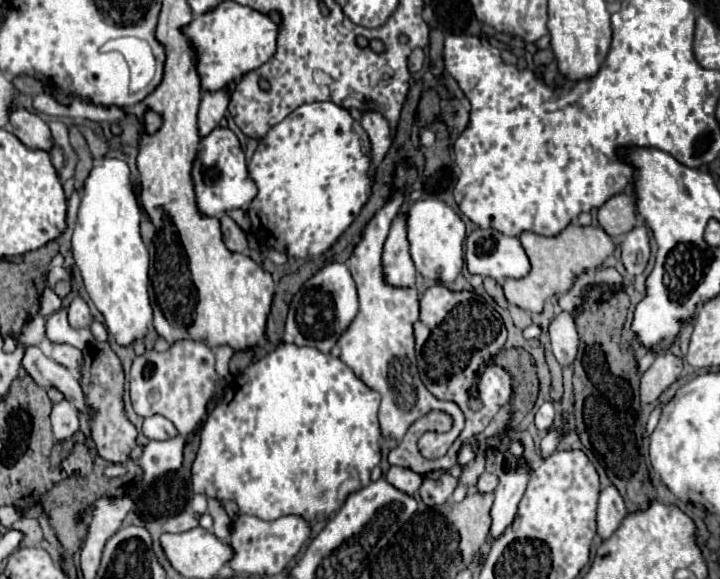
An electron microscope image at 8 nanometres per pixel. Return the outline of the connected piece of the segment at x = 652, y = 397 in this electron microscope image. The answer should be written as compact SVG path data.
M671 352L657 356L641 378L641 402L657 402L661 392L671 386L681 374L683 360Z

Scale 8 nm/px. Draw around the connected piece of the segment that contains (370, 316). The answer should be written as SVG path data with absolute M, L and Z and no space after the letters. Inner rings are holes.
M399 164L395 172L395 194L387 202L385 208L381 208L373 220L367 224L361 242L355 246L351 258L349 258L349 270L355 276L357 294L359 294L359 314L355 316L353 324L347 328L347 332L339 338L339 342L333 346L331 356L339 358L343 364L347 364L357 378L365 382L367 388L381 394L381 408L379 408L379 424L381 424L381 436L401 440L407 432L407 428L421 416L425 416L429 410L443 410L451 414L453 428L445 434L427 432L423 434L421 454L425 458L441 458L449 446L457 440L465 426L465 418L461 408L455 402L441 402L435 398L421 382L417 372L417 360L415 360L415 338L413 338L413 324L419 318L419 294L415 288L411 290L399 290L393 286L387 286L383 282L381 274L381 254L385 236L389 234L391 222L399 212L399 206L403 202L403 188L409 186L417 178L415 168L407 164Z

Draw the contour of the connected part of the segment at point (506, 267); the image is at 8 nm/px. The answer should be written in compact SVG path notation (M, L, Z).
M477 228L465 238L465 266L469 274L479 274L479 276L489 276L497 282L503 282L503 278L523 278L529 270L527 254L523 246L519 246L519 238L515 236L505 236L499 234L497 230L483 230Z

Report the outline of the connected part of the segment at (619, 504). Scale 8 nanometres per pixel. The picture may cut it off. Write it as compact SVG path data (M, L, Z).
M607 486L605 490L601 490L597 506L597 534L601 536L601 540L609 538L619 528L625 516L625 504L615 486Z

